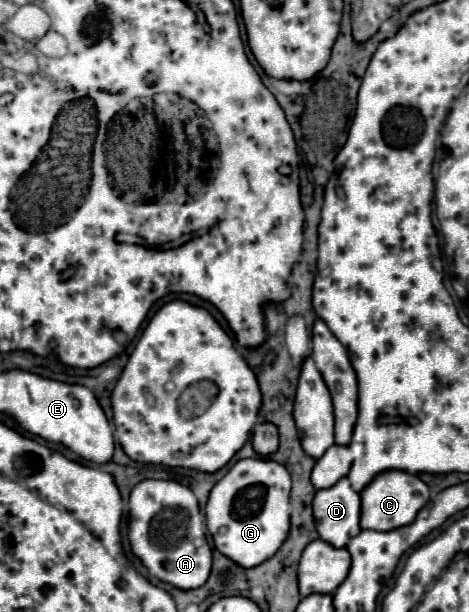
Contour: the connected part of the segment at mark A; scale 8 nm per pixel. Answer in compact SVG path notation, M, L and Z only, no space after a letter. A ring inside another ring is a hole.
M144 479L130 493L130 545L146 569L178 589L196 589L212 569L212 549L206 543L204 515L190 487L178 481ZM198 541L202 545L198 545Z

